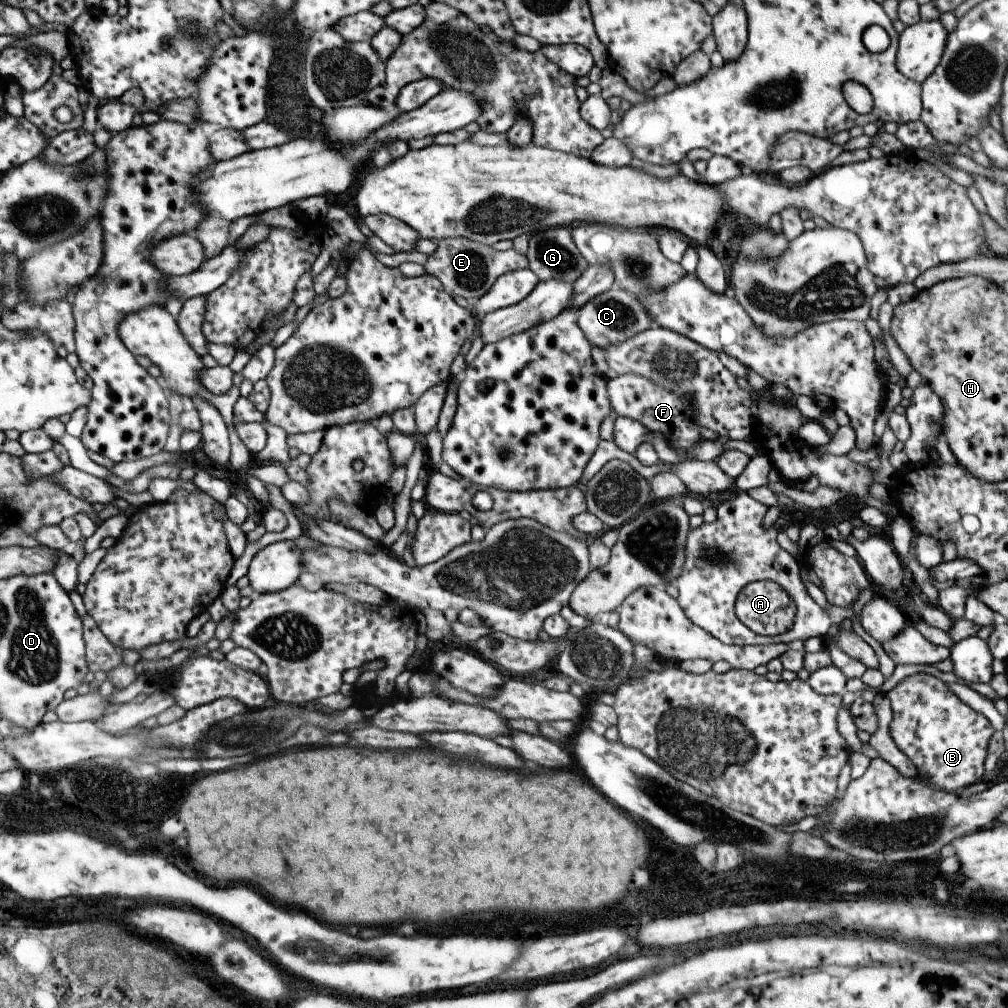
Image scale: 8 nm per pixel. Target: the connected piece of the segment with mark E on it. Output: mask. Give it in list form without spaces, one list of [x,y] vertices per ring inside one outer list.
[[[463,237],[433,241],[436,249],[432,255],[428,255],[428,260],[424,262],[424,271],[438,278],[447,294],[452,297],[464,297],[470,304],[486,295],[501,275],[526,269],[529,264],[526,254],[519,254],[513,249],[498,251],[493,247]]]

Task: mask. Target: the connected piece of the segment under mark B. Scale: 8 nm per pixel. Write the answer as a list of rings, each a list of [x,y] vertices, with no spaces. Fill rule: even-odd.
[[[914,674],[900,682],[887,693],[891,703],[892,719],[889,732],[896,747],[916,766],[919,776],[926,782],[942,788],[945,792],[967,792],[982,781],[985,774],[984,763],[988,757],[988,746],[994,728],[982,712],[972,710],[950,690],[949,686],[930,674]]]

